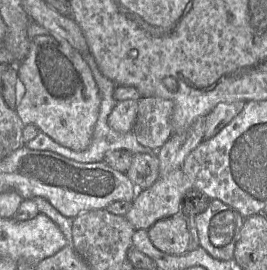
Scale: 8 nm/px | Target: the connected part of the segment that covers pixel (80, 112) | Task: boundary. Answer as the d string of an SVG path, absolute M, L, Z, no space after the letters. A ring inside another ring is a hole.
M30 22L27 34L29 53L17 65L20 84L17 114L24 126L36 125L58 144L83 151L91 142L101 102L89 65L65 39L36 22Z

